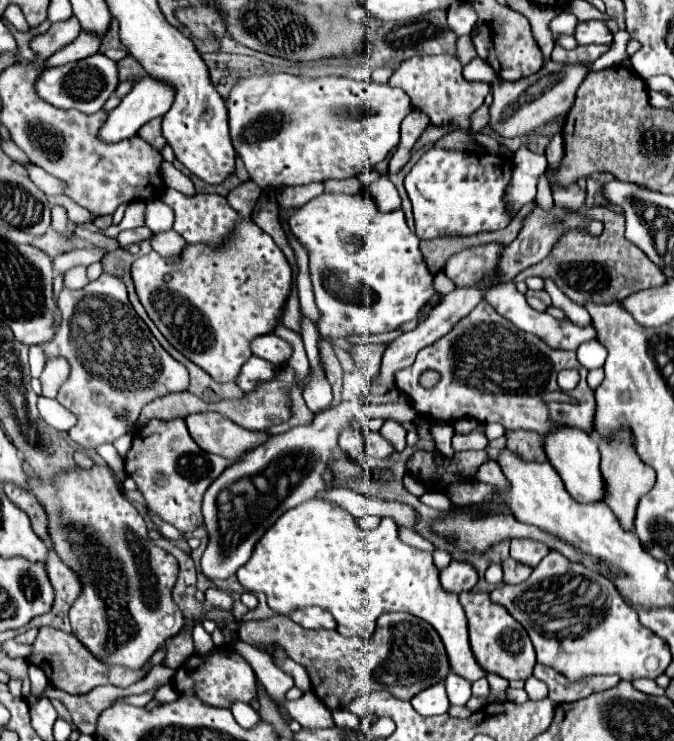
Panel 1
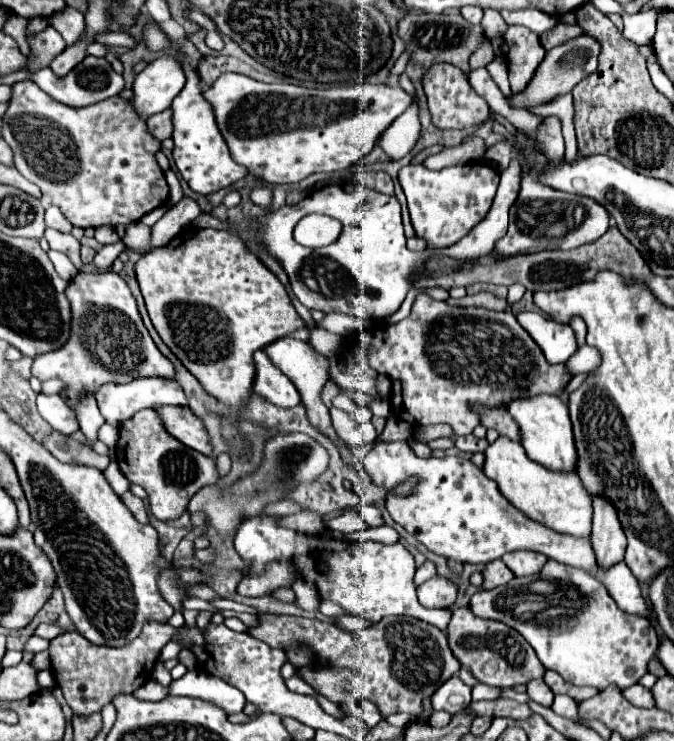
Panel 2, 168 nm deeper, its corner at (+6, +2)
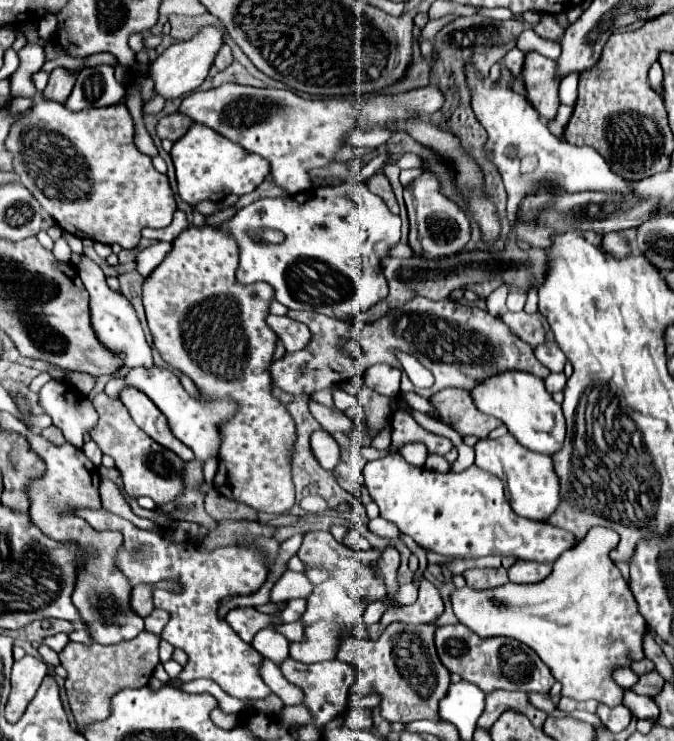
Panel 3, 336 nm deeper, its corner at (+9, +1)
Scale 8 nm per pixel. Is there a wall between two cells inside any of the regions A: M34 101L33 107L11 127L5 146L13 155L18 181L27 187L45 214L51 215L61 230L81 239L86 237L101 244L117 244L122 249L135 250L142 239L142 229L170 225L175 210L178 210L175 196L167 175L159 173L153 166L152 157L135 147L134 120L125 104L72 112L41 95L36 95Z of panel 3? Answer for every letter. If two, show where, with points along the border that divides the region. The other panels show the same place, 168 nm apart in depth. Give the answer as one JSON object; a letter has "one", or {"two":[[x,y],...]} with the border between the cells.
{"A":"one"}

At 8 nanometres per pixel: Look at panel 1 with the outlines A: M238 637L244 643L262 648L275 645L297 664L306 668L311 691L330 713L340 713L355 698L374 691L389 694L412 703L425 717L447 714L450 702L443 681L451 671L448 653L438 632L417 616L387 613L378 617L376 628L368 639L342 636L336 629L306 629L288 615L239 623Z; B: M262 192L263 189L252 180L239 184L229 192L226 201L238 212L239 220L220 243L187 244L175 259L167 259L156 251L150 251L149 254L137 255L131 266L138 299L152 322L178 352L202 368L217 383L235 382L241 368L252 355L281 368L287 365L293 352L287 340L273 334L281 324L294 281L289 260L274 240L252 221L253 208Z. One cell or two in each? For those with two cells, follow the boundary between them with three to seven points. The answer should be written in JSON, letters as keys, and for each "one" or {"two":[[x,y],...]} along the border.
{"A":{"two":[[442,682],[439,681],[423,689],[411,701]]},"B":{"two":[[272,333],[258,335],[250,343],[253,354]]}}

